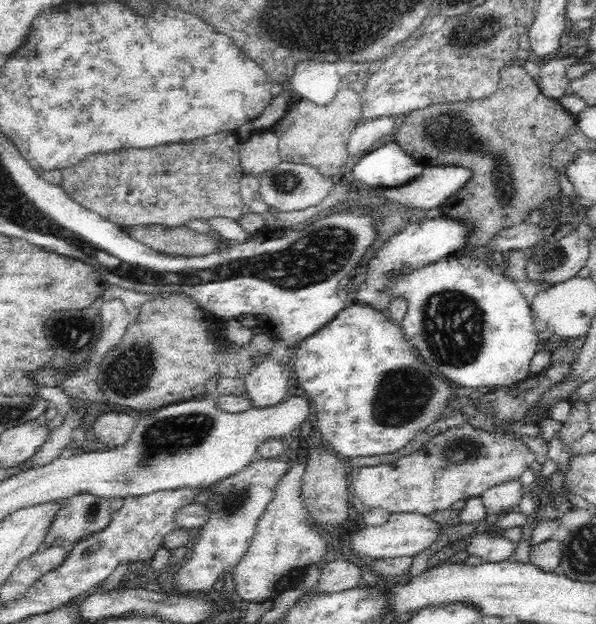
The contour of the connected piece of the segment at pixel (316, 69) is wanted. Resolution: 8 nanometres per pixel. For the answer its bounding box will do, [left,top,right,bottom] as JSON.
[288,62,342,105]

